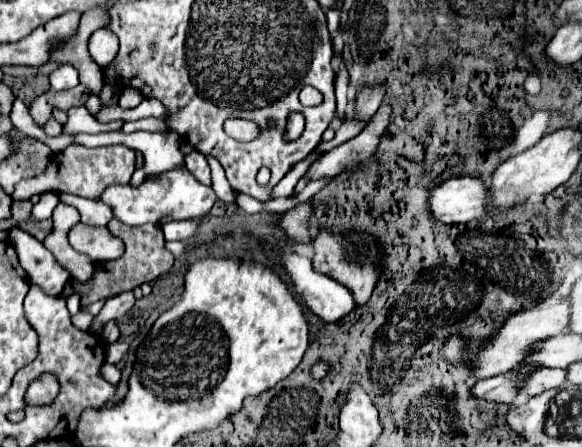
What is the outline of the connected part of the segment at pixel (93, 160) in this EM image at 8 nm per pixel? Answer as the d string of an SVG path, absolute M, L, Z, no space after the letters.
M72 143L64 151L54 153L54 159L48 167L34 177L26 177L16 185L16 199L30 199L32 195L40 193L72 193L86 199L98 199L104 189L112 185L128 185L134 173L135 151L126 145L108 145L108 147L94 147L88 149L84 145Z

